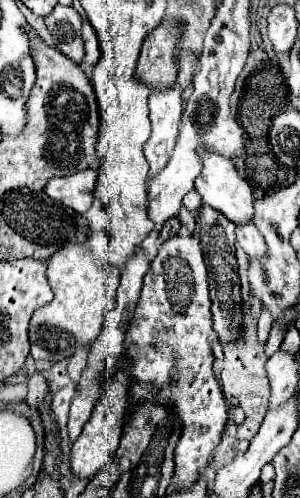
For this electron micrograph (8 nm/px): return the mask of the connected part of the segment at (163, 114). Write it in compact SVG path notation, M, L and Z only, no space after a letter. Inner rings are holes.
M176 83L164 91L152 91L148 97L152 135L144 145L144 155L150 163L150 175L158 173L176 145L180 117L184 111L182 87Z

